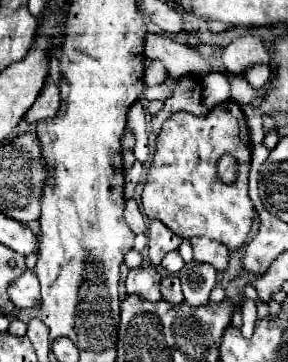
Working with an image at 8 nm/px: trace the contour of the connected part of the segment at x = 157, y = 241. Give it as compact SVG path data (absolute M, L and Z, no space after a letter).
M158 220L150 222L150 228L148 228L148 258L154 266L160 266L162 258L168 252L178 250L180 244L182 244L182 238L176 236L172 230L164 228Z

